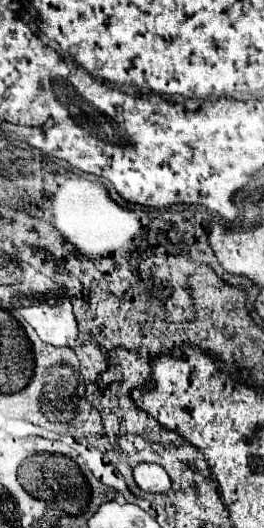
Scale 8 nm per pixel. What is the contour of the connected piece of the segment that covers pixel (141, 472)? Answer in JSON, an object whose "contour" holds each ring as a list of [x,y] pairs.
{"contour":[[[139,463],[133,469],[137,485],[147,493],[167,493],[171,487],[171,479],[161,465],[155,463]]]}

